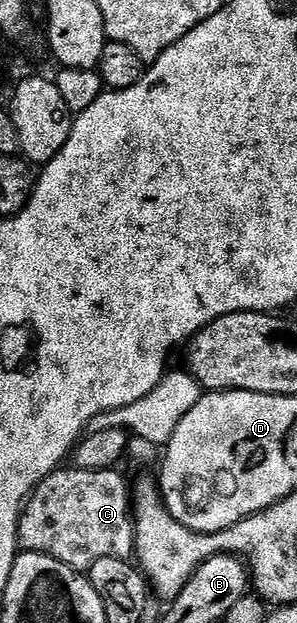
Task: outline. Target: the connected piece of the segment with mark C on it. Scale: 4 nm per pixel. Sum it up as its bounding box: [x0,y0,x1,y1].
[19,468,136,572]

